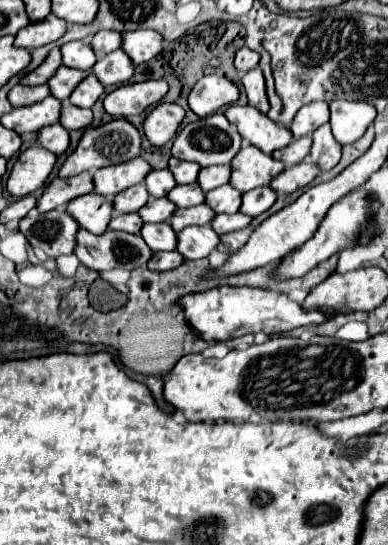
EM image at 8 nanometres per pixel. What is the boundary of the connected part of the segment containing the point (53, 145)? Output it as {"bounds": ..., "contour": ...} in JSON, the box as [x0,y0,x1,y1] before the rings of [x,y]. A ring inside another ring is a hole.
{"bounds":[36,124,70,154],"contour":[[[50,124],[48,128],[36,132],[36,142],[54,154],[62,154],[68,148],[70,138],[66,128],[62,128],[60,124]]]}

